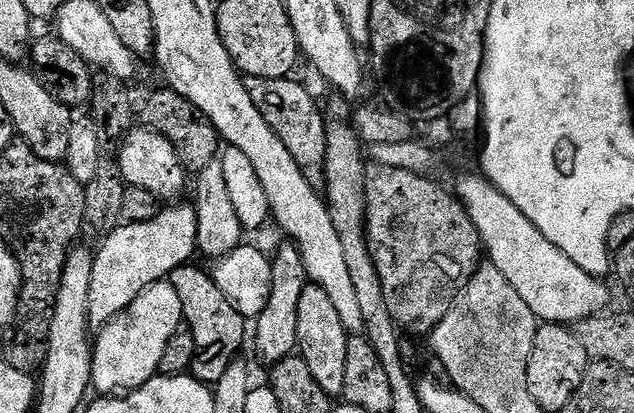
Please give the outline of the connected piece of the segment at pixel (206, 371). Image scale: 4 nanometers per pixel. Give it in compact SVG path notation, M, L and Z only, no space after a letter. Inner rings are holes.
M196 264L179 266L174 268L174 272L166 280L172 285L174 292L178 292L178 300L182 300L186 328L194 336L191 377L205 384L215 384L222 379L226 368L241 353L240 345L244 342L246 319L237 312L234 304L230 304L230 300L226 300L226 296L222 296L222 288L214 284L207 269L199 270Z

